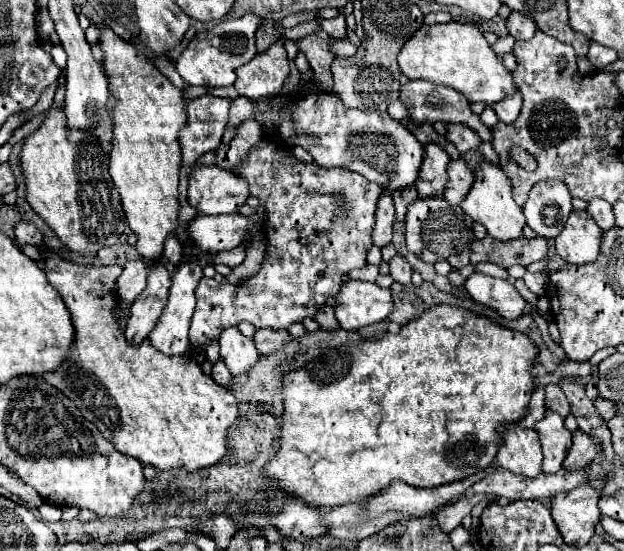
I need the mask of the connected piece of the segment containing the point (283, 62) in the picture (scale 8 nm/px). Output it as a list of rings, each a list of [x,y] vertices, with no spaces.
[[[277,40],[265,52],[253,56],[249,64],[237,68],[235,88],[239,96],[249,100],[259,100],[263,96],[279,94],[285,78],[289,76],[289,58],[283,42]]]

